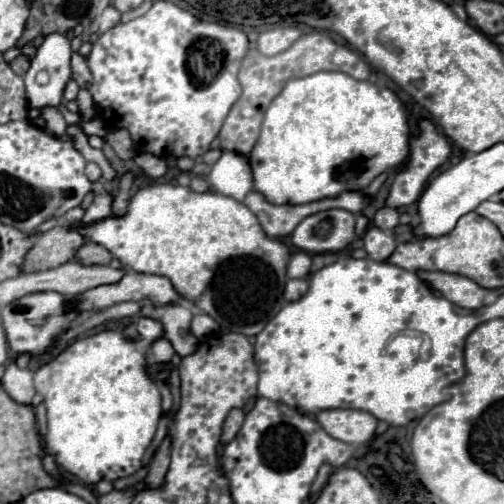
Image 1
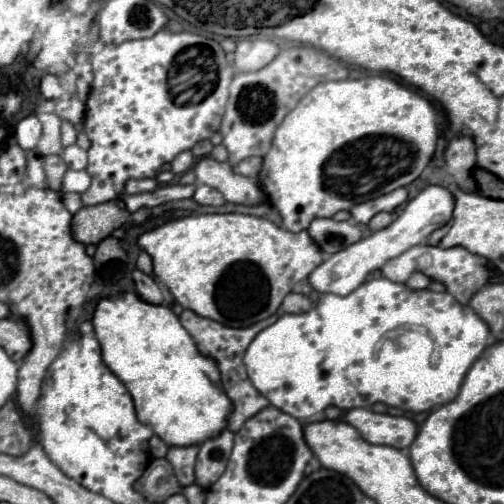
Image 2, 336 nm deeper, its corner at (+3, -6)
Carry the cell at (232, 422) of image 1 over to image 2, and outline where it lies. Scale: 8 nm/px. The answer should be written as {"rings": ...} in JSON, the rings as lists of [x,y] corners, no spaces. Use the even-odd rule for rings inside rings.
{"rings":[[[227,428],[215,438],[209,438],[201,444],[195,464],[195,482],[201,488],[209,488],[223,474],[231,448],[233,448],[233,432],[229,432]]]}

